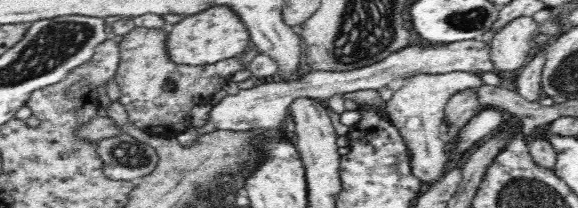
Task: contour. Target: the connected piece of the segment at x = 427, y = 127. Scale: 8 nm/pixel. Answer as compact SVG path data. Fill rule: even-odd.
M455 71L446 73L417 73L405 77L394 85L394 92L386 103L386 113L403 135L411 151L412 173L427 186L435 186L445 176L445 164L449 152L446 150L442 126L449 99L463 89L480 87L483 84L479 74Z

